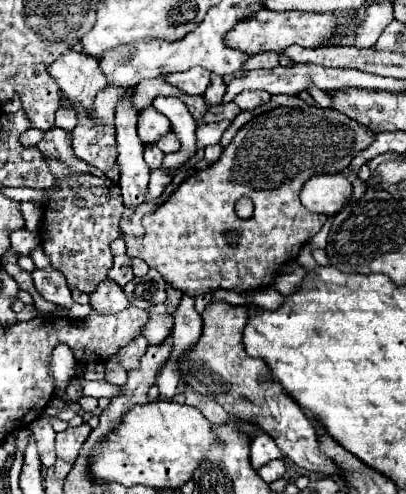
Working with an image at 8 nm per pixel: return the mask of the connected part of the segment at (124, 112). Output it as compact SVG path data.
M127 88L125 96L121 96L121 104L117 104L115 112L115 130L117 130L117 164L121 166L121 178L119 178L119 188L123 196L123 206L125 208L137 208L143 204L145 194L147 194L147 184L149 184L149 166L143 160L143 144L137 136L137 112L133 112L133 90Z

